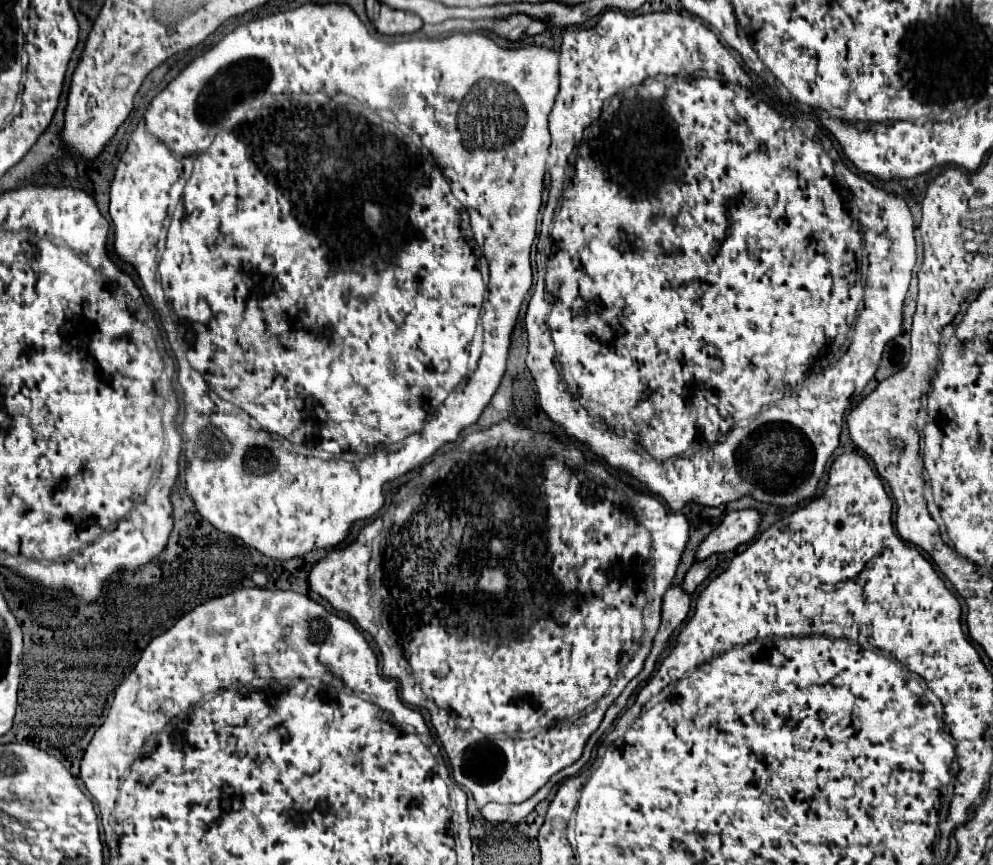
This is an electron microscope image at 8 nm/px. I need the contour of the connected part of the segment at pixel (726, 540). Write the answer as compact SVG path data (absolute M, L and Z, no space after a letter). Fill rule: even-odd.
M754 508L728 512L724 520L706 536L706 540L696 550L696 562L710 558L712 554L730 552L736 546L750 542L760 526L760 512Z

